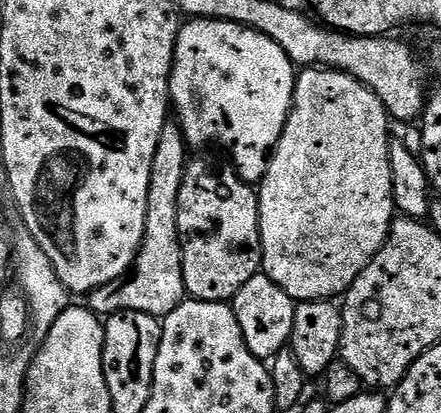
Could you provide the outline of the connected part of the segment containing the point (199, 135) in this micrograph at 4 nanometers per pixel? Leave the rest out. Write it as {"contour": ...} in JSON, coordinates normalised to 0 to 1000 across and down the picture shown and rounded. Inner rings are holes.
{"contour":[[[429,48],[401,85],[392,133],[392,167],[383,182],[383,240],[397,264],[420,346],[431,361],[465,358],[472,349],[503,349],[519,366],[526,404],[558,446],[590,448],[610,407],[615,370],[637,341],[664,232],[673,218],[676,177],[651,140],[642,111],[615,102],[605,82],[553,68],[533,53],[503,48]]]}

